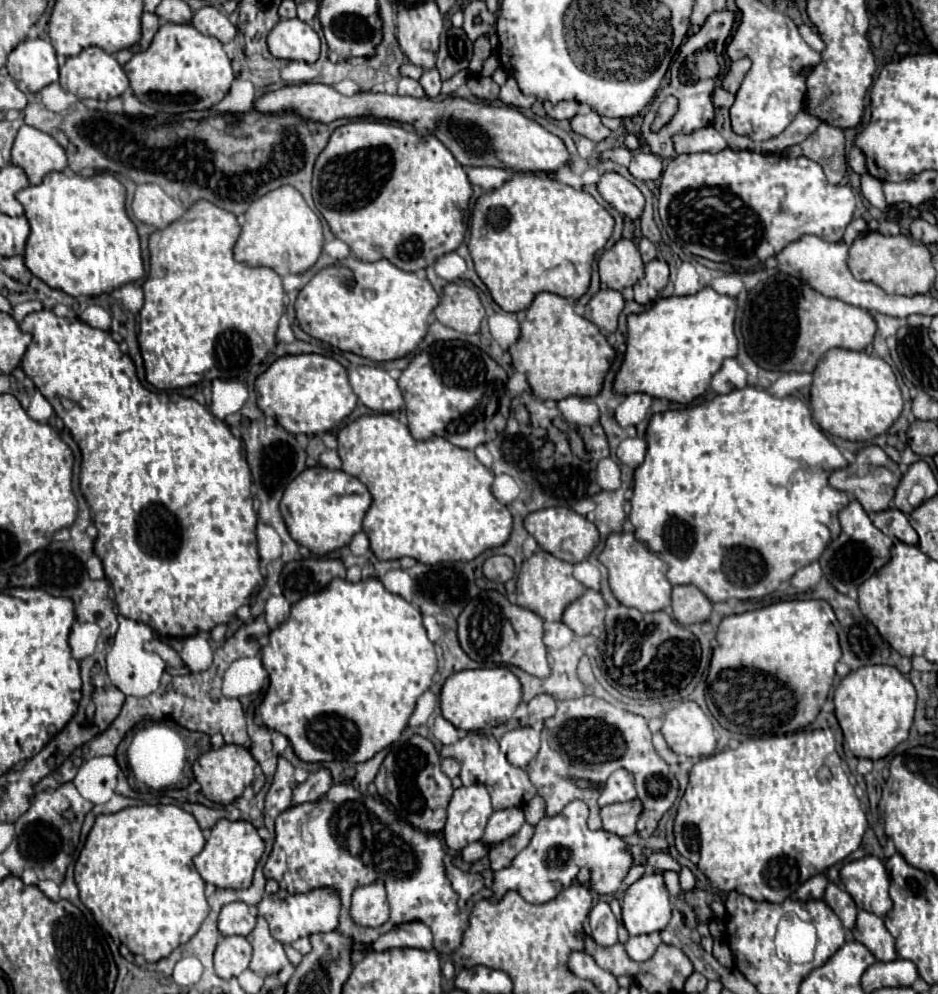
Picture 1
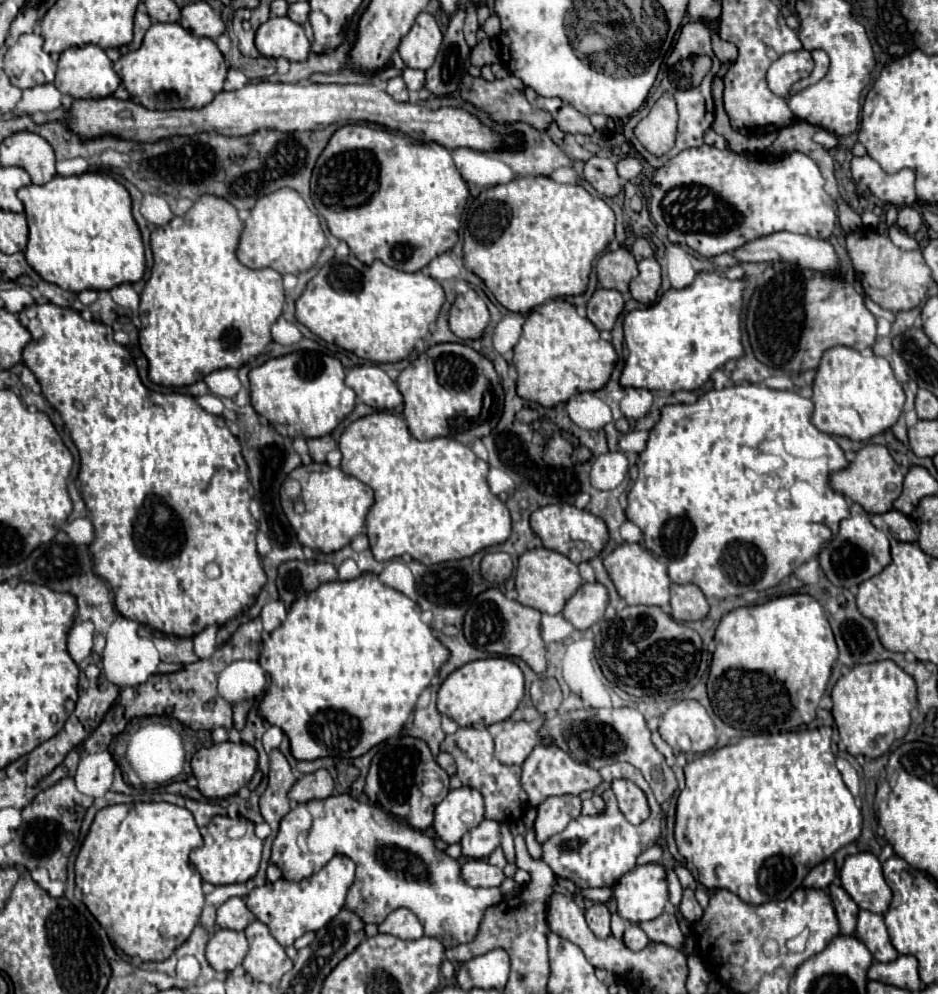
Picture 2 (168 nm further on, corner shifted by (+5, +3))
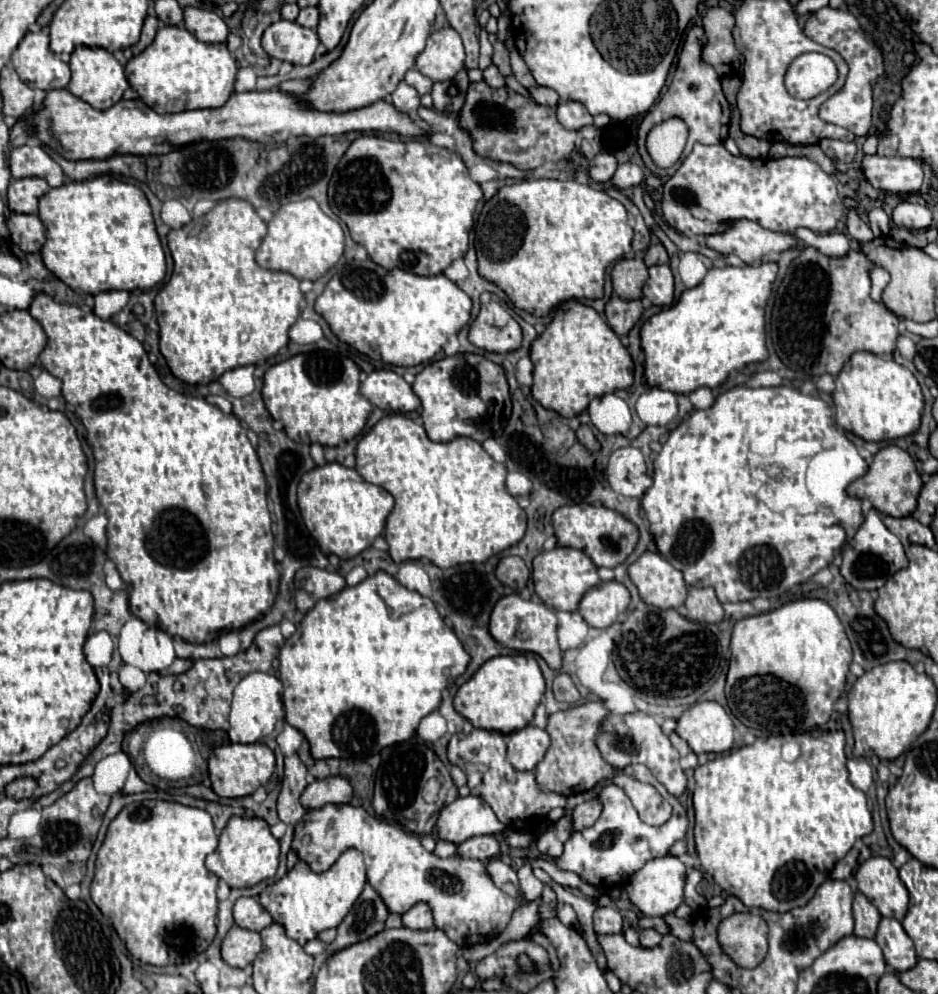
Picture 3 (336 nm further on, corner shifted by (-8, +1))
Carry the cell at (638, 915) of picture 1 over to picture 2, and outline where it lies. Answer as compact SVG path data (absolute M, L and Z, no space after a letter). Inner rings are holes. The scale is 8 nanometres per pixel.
M637 865L629 875L623 875L615 887L613 895L617 899L617 913L629 923L643 923L659 917L667 907L667 883L665 883L665 869L663 865Z

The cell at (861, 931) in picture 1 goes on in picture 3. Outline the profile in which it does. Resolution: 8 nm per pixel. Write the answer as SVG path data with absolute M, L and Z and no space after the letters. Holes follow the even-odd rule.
M882 919L878 933L876 933L876 943L882 945L884 959L888 967L892 967L896 973L908 971L918 963L918 957L914 953L914 943L906 935L904 927L896 919Z

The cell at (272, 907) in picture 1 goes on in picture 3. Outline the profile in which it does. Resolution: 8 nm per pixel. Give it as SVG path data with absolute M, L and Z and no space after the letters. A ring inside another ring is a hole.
M346 849L338 857L338 861L322 873L314 873L308 867L308 863L298 861L294 869L290 869L280 881L268 885L260 893L260 905L274 917L276 923L284 925L288 937L304 945L306 941L316 939L320 931L340 925L340 921L352 909L354 901L360 897L364 883L366 883L366 867L362 853L356 849Z

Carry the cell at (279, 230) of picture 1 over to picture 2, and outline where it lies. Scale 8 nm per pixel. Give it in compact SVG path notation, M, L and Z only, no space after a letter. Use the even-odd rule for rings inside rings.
M285 187L257 199L249 219L245 221L237 245L237 259L249 269L271 267L281 275L301 273L313 267L323 247L325 247L325 235L319 217L309 211L309 207L295 189Z

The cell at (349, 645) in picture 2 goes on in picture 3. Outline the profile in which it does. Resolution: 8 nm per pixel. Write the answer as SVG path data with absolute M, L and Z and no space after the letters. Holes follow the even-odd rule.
M378 571L370 577L366 577L356 587L344 587L340 593L318 601L302 619L302 623L298 625L298 631L290 639L286 639L284 647L280 649L280 667L278 667L278 679L284 685L282 703L284 703L284 711L286 711L286 723L294 725L298 731L302 731L306 735L314 759L328 759L328 757L368 759L388 745L408 741L416 733L420 719L438 709L438 705L442 701L442 691L448 687L448 681L454 681L458 675L462 675L466 671L468 663L470 663L470 655L464 651L454 629L450 629L444 623L444 619L436 611L434 601L416 591L406 589L392 575Z

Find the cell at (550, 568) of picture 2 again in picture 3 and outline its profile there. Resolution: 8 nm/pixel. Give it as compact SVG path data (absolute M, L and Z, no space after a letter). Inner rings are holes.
M554 547L552 551L542 551L534 559L534 569L532 569L532 579L534 579L534 589L536 595L552 609L560 611L576 611L582 595L600 583L600 577L596 573L596 565L592 559L578 549L572 547Z

